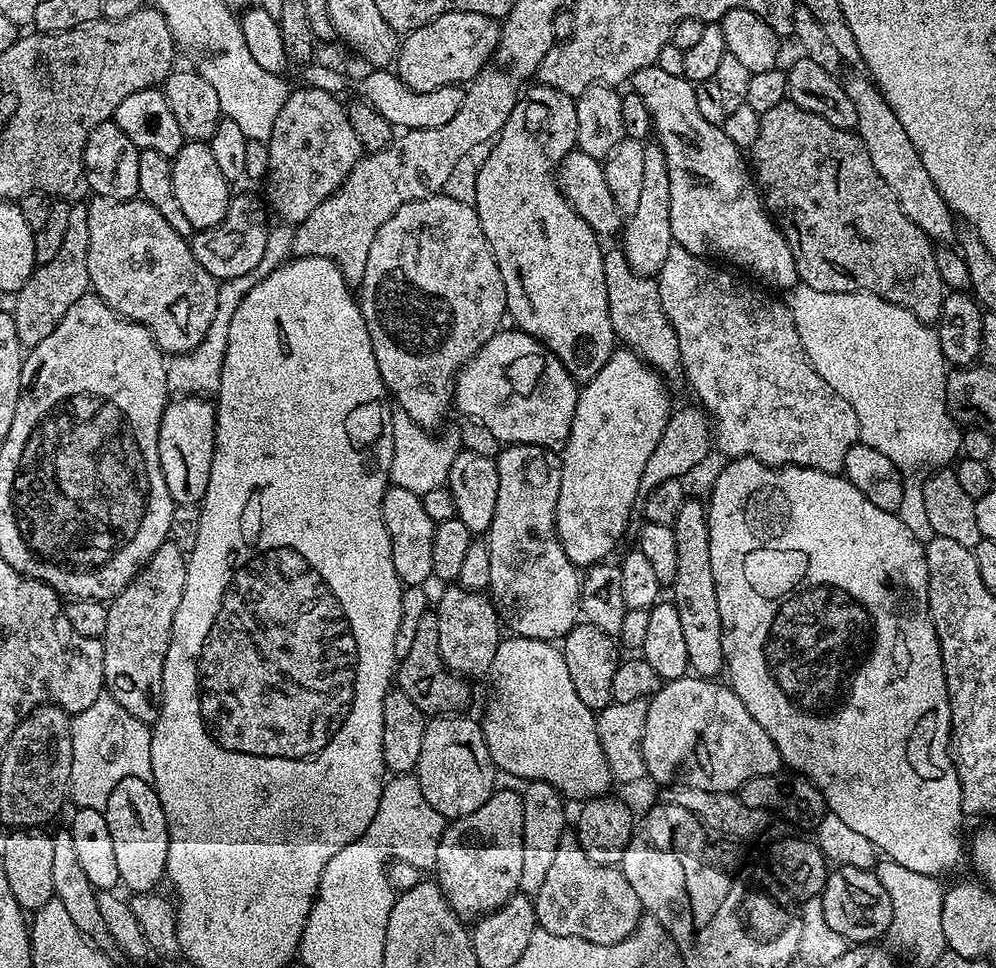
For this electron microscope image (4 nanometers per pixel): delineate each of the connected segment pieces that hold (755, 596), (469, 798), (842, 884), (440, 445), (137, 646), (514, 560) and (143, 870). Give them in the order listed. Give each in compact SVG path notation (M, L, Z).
M738 456L727 461L728 464L716 476L712 484L712 497L707 497L706 507L708 510L708 537L710 538L710 570L714 570L714 586L718 590L718 614L722 614L722 646L724 647L724 663L726 665L726 680L732 689L742 698L742 706L750 710L754 722L770 734L774 746L778 746L778 754L785 765L788 764L793 773L799 774L808 783L819 790L823 803L828 803L827 811L846 822L847 826L862 834L873 844L877 853L883 854L887 859L898 862L898 866L906 866L909 870L918 870L918 874L939 877L940 872L948 872L960 860L960 855L965 855L966 840L960 837L960 827L966 821L964 807L960 805L962 790L960 789L960 775L956 772L956 762L953 749L950 747L952 739L952 715L950 714L950 702L948 701L948 687L946 686L946 674L942 666L942 654L938 634L934 630L934 622L928 613L928 571L926 570L925 545L921 544L906 526L902 526L899 515L886 510L878 510L858 486L854 486L843 474L833 474L814 470L813 468L799 468L793 464L782 468L772 468L768 464L758 462L749 456Z
M440 714L425 723L422 754L414 769L426 802L448 822L474 814L495 789L497 766L490 758L481 721L464 715L468 714Z
M837 867L829 871L824 890L819 896L822 900L822 909L825 911L826 922L829 923L830 928L844 936L853 945L859 946L879 941L876 939L887 933L892 921L890 894L886 894L886 886L882 886L875 871Z
M397 411L392 418L394 430L394 458L388 471L392 484L402 486L423 497L430 490L445 487L454 458L462 451L460 429L453 426L445 436L431 436L427 427L416 424L406 413Z
M165 542L139 574L117 596L112 597L108 604L104 641L104 687L107 695L113 696L134 718L145 722L155 721L160 706L162 690L162 674L166 662L166 650L170 646L174 614L178 614L178 602L182 602L182 590L186 590L186 574L188 566L185 553L173 542Z
M509 444L501 447L495 458L498 470L498 506L494 506L494 518L486 533L490 554L488 588L491 599L499 609L501 621L511 635L560 642L581 619L582 572L574 562L570 562L570 558L566 558L566 550L560 544L560 537L556 535L556 507L562 474L559 467L548 468L548 456L545 449L533 444Z
M122 778L103 808L106 826L110 826L110 839L114 841L114 859L118 862L120 884L135 894L148 894L159 880L165 879L168 867L168 823L151 783L142 778Z

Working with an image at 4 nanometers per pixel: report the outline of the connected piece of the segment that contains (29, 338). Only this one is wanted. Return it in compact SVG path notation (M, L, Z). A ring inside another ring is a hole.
M87 203L71 205L68 213L68 225L66 226L66 238L62 247L58 249L51 262L39 265L32 277L22 286L20 291L15 293L16 308L12 317L16 323L16 333L21 345L25 349L35 348L58 322L70 310L70 306L81 303L84 295L89 295L90 285L88 283L88 251L90 250L90 222L88 221Z

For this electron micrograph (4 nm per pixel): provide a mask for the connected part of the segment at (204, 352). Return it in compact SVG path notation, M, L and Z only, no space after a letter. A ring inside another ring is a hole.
M277 223L269 227L266 240L266 249L262 260L248 274L240 277L232 277L228 280L221 281L219 292L219 308L215 312L214 321L211 323L211 328L208 331L208 336L203 343L197 346L198 356L194 358L192 366L192 376L196 382L204 382L204 380L214 380L214 376L220 376L221 368L224 365L225 351L228 348L229 326L233 320L233 316L238 310L242 298L246 296L258 284L262 278L268 277L276 268L280 268L285 263L292 252L292 244L294 240L295 227L289 223Z

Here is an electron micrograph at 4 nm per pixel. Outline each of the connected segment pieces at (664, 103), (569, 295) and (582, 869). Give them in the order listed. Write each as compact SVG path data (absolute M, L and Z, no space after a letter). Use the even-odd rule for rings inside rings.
M653 66L635 72L630 88L646 102L652 131L655 139L660 139L658 147L664 151L670 174L673 241L690 250L690 254L723 262L741 273L749 272L744 274L757 276L776 288L795 288L800 275L794 266L794 254L790 254L786 238L776 227L745 157L740 157L742 149L726 138L721 125L702 118L693 81Z
M539 82L533 85L517 99L506 126L495 141L496 148L478 167L474 207L506 286L507 315L516 323L513 325L546 345L558 362L566 366L573 380L586 382L606 366L618 344L606 302L606 274L602 274L604 252L595 230L576 213L560 191L553 176L556 152L540 137L575 137L576 101L557 88Z
M565 838L558 846L558 854L554 854L554 862L546 873L546 882L542 882L542 890L536 893L534 903L539 927L562 938L582 938L595 944L617 944L630 938L636 933L641 916L645 915L638 894L634 894L634 886L626 882L619 867L596 864L575 838Z

